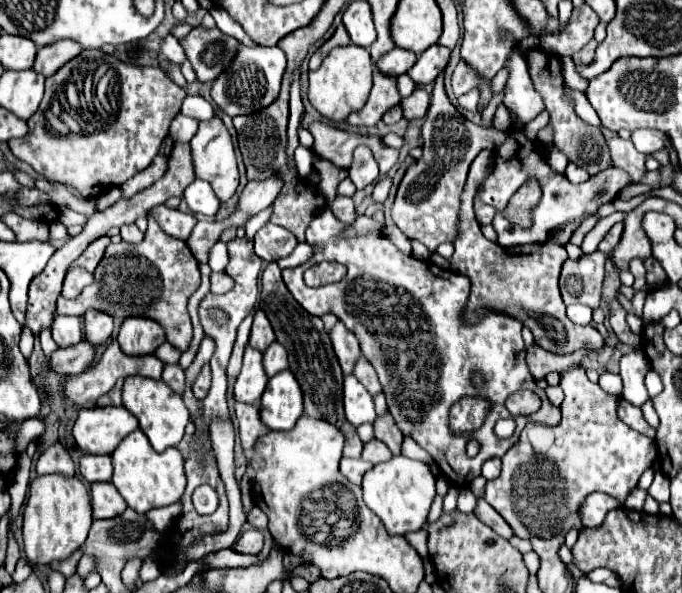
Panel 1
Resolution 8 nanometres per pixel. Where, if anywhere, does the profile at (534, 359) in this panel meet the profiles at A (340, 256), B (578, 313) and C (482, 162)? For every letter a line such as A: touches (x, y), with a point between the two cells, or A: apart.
A: touches (527, 366)
B: apart
C: touches (564, 353)

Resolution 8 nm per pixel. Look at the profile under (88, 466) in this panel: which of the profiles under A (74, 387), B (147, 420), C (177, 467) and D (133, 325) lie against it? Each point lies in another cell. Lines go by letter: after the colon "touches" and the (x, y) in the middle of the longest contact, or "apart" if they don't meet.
A: apart
B: apart
C: touches (112, 468)
D: apart

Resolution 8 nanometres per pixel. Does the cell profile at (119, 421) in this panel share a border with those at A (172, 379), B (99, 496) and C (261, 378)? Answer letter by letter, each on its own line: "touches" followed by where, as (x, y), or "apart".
A: apart
B: apart
C: apart

